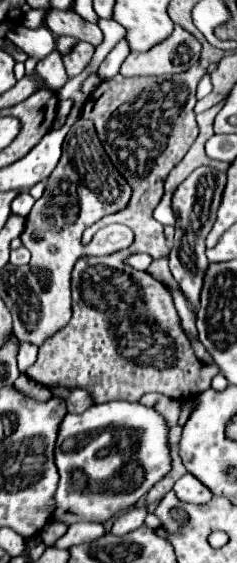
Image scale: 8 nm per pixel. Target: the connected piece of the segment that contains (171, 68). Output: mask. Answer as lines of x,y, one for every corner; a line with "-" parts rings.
175,25
173,33
151,47
145,53
129,53
121,65
121,75
163,75
163,73
183,73
193,63
199,61
201,43
185,31
181,25

